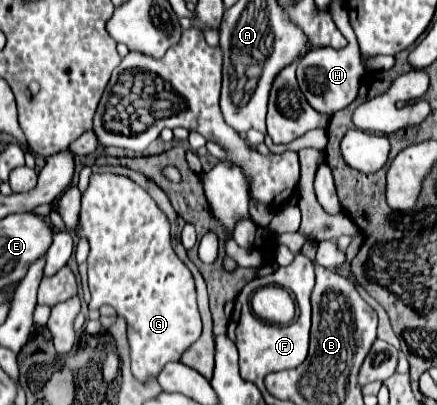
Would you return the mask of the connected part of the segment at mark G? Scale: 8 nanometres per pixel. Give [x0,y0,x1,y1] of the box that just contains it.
[76,174,202,384]

